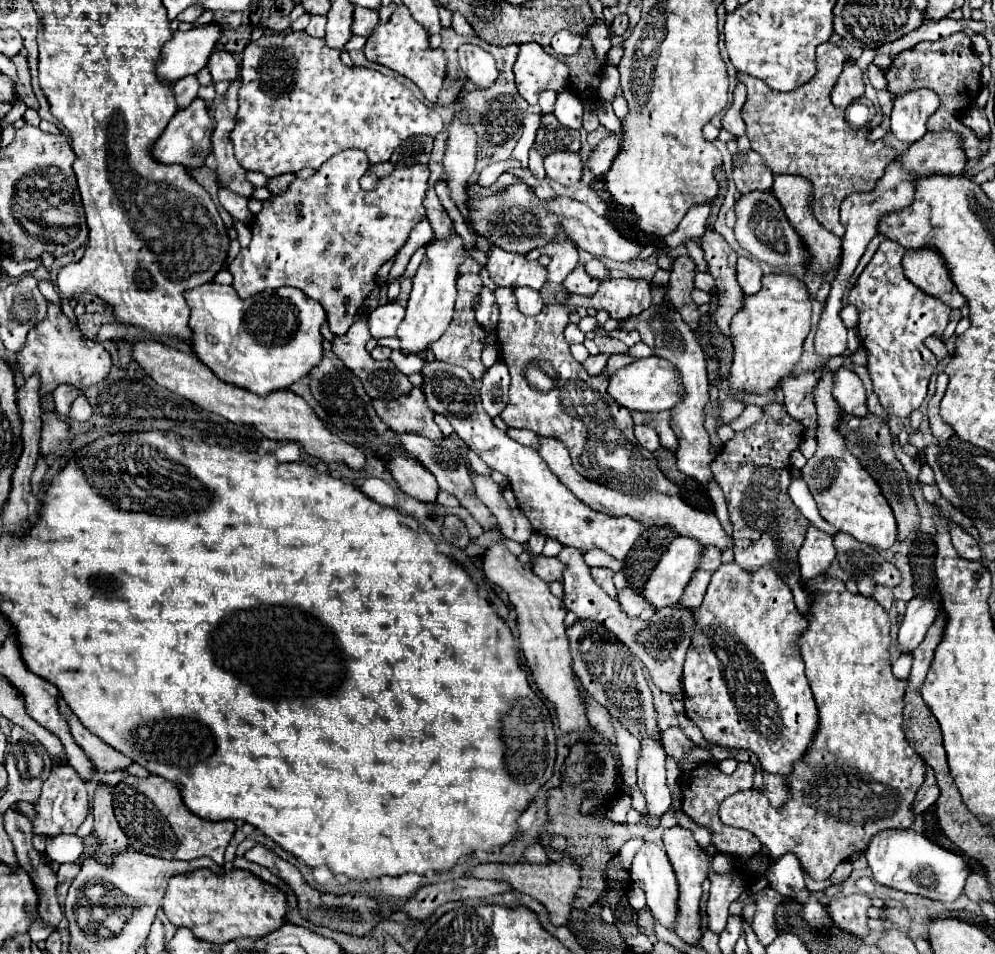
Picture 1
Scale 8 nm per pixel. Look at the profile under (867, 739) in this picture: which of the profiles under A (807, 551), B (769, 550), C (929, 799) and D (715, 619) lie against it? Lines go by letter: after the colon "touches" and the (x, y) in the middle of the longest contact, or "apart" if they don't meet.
A: touches (813, 577)
B: touches (807, 596)
C: touches (916, 792)
D: touches (812, 695)

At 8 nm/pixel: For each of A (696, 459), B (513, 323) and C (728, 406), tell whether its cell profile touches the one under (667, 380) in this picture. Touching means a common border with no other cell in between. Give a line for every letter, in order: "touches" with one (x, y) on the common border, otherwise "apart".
A: touches (677, 372)
B: touches (613, 399)
C: apart

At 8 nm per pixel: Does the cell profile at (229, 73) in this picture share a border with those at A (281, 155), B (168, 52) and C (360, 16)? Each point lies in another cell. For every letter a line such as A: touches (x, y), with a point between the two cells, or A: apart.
A: touches (240, 65)
B: touches (209, 58)
C: apart

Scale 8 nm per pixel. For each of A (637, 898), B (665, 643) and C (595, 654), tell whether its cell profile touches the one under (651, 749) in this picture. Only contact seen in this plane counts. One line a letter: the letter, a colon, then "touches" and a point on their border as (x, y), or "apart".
A: apart
B: apart
C: touches (650, 738)

